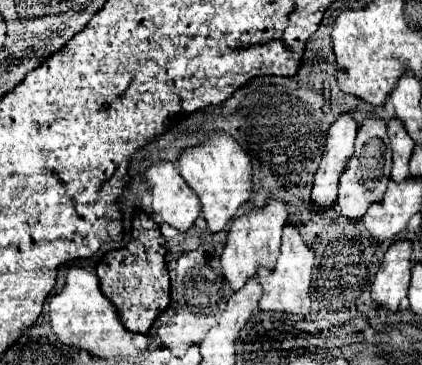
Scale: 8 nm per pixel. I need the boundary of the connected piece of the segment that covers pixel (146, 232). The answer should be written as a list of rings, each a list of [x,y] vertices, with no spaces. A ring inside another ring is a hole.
[[[138,210],[138,218],[132,218],[130,240],[122,250],[112,250],[96,266],[100,288],[104,296],[116,306],[122,324],[130,332],[146,334],[154,318],[170,304],[170,276],[166,268],[166,240],[160,234],[160,226],[146,212]]]

